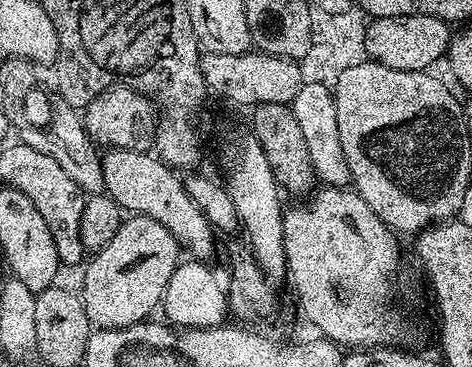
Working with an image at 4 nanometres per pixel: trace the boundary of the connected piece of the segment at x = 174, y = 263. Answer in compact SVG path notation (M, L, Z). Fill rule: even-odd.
M126 216L111 241L94 252L88 258L89 266L87 266L88 261L84 266L85 278L81 281L79 296L87 311L90 326L97 329L126 329L129 325L146 320L152 314L149 312L156 305L158 308L162 304L167 283L179 264L177 253L179 254L179 246L175 235L171 235L171 231L163 227L163 223L150 217Z

